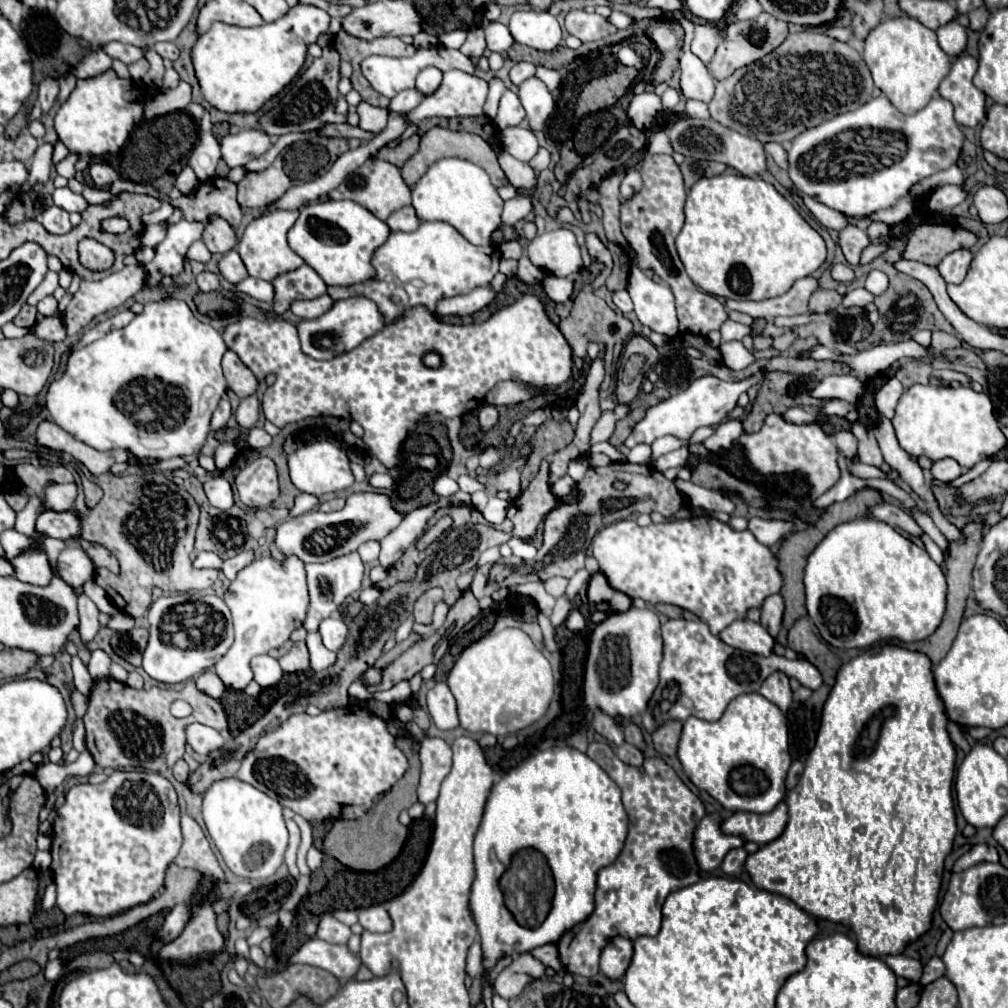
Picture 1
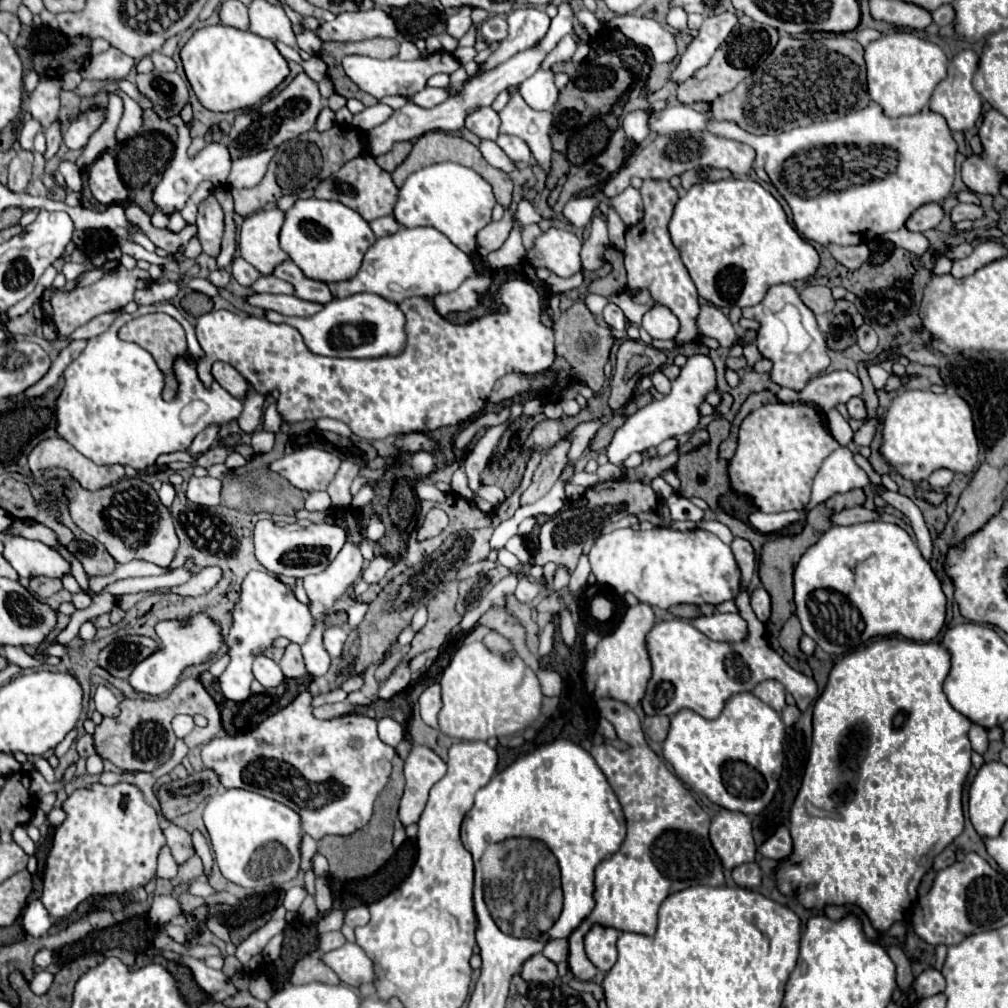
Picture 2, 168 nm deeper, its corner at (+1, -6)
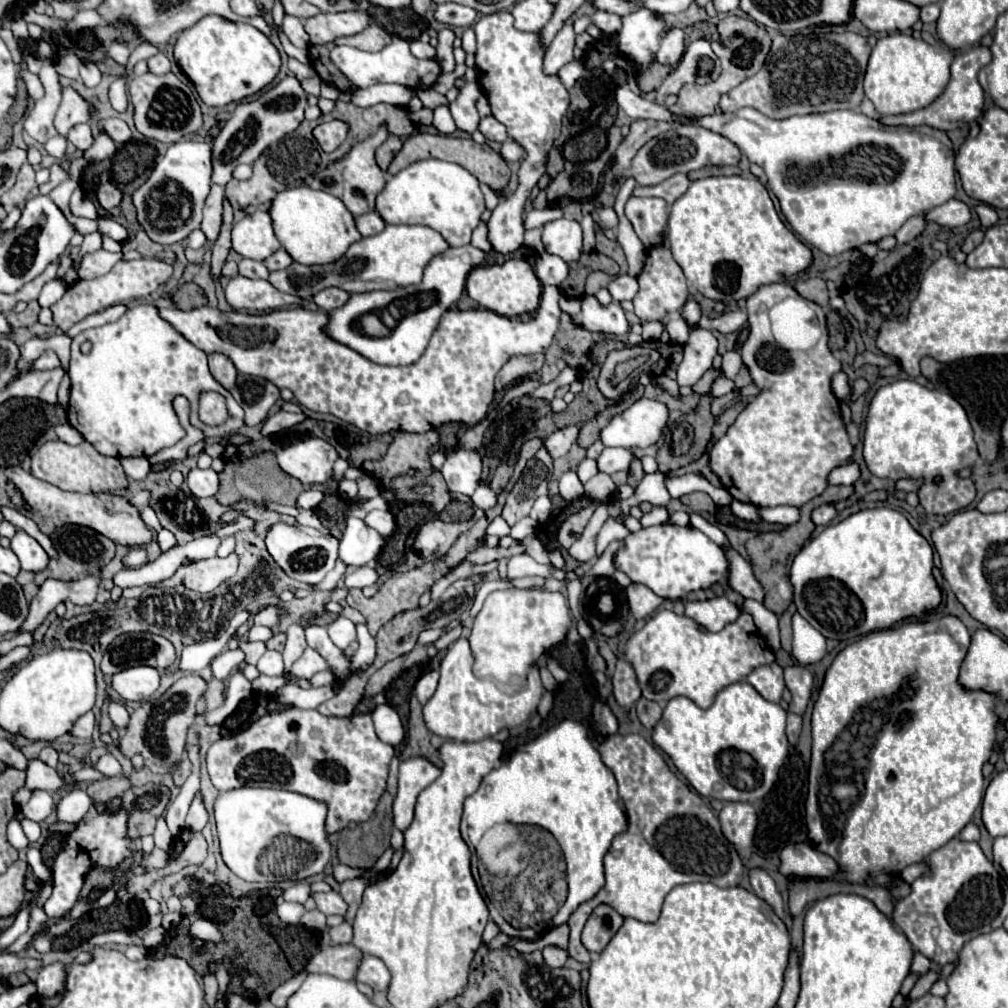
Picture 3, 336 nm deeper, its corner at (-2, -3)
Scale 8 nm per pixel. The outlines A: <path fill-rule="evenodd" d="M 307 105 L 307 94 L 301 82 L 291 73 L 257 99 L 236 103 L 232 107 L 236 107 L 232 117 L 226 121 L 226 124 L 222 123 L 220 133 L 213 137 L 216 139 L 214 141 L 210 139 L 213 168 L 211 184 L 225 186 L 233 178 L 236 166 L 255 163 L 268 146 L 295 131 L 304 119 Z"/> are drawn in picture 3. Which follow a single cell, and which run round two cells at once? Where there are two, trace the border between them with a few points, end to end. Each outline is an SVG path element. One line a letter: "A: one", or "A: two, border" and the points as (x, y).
A: one

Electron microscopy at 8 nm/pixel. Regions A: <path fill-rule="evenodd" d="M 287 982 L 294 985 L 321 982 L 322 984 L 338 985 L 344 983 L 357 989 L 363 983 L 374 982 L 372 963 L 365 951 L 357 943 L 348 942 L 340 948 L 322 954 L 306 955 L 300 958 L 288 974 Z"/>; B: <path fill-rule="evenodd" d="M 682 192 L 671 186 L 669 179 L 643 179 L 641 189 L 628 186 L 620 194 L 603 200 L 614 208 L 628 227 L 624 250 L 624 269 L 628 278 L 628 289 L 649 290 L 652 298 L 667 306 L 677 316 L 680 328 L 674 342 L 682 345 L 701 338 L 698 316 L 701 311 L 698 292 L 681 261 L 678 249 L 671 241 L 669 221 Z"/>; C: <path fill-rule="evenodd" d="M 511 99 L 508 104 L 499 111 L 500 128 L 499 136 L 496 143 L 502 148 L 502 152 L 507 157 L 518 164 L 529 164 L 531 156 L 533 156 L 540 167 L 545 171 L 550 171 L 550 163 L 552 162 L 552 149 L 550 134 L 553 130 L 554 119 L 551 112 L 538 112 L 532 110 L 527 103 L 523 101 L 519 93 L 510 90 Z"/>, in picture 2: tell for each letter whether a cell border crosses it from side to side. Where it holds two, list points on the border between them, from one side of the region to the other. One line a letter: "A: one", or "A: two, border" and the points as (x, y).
A: two, border (319, 954), (319, 958), (342, 982)
B: two, border (640, 190), (643, 206), (642, 215), (637, 222), (628, 226)
C: two, border (499, 133), (520, 137), (528, 146), (532, 155)

